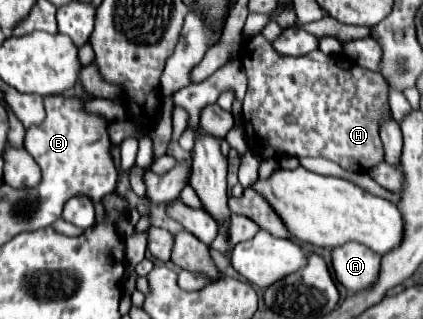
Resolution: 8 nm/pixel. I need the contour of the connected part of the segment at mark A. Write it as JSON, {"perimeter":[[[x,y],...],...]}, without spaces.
{"perimeter":[[[349,242],[333,250],[333,272],[335,278],[349,290],[349,292],[363,292],[375,286],[379,278],[379,262],[381,256],[373,254],[367,246]]]}

